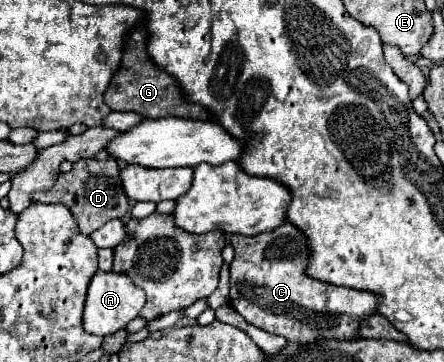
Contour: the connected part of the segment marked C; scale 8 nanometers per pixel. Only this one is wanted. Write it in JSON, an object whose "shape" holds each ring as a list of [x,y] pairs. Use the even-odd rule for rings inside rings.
{"shape":[[[284,223],[270,233],[254,237],[232,235],[230,243],[236,251],[230,263],[230,303],[232,307],[246,303],[246,313],[240,313],[246,323],[300,345],[320,339],[362,339],[358,327],[362,319],[374,315],[380,297],[308,277],[308,239],[296,225]]]}

